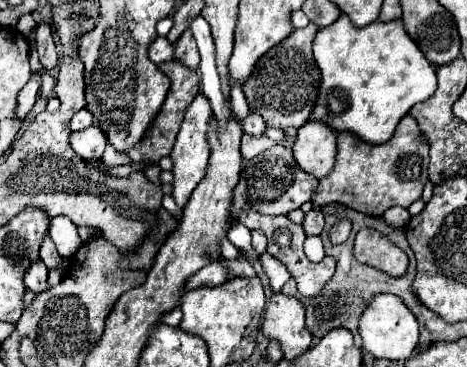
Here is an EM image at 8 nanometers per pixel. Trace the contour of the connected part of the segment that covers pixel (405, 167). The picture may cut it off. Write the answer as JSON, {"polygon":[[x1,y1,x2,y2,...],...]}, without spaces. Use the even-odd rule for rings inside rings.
{"polygon":[[412,115,402,117,392,139,380,145,366,143,354,133,342,131,338,133,338,157,334,171,320,179,312,203,344,203,346,207,360,209,368,215,382,215,394,205,408,207,422,197,422,189,428,183,428,149,428,139,418,129,418,123]]}

